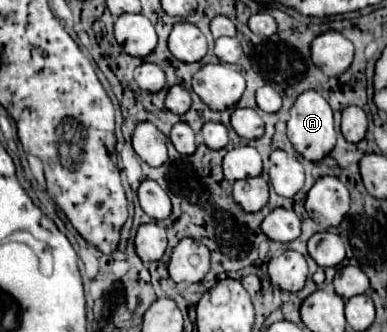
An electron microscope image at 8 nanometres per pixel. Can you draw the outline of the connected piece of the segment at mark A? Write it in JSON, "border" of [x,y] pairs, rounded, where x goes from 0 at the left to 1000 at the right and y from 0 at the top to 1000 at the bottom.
{"border":[[[793,268],[762,298],[742,364],[742,413],[798,485],[824,485],[860,449],[860,334],[829,280]]]}

